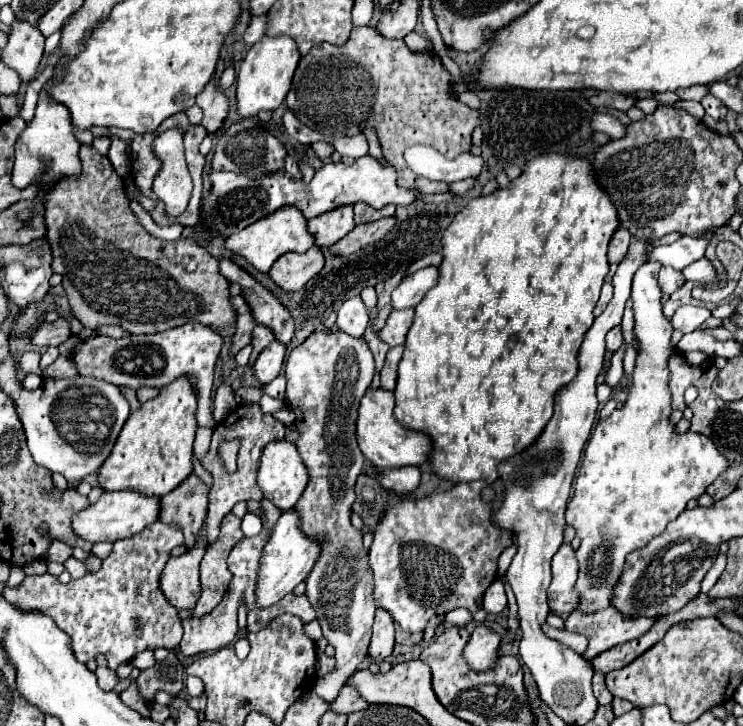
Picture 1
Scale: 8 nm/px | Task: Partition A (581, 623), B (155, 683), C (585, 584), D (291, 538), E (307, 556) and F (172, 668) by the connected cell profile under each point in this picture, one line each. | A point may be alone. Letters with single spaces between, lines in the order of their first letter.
A
B F
C
D E

